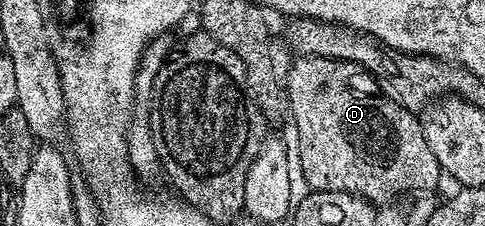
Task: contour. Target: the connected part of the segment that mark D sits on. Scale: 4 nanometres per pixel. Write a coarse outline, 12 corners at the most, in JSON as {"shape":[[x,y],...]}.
{"shape":[[355,62],[284,74],[311,191],[386,204],[444,171]]}

